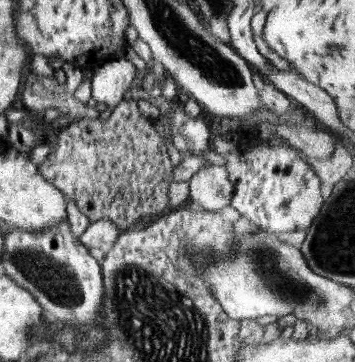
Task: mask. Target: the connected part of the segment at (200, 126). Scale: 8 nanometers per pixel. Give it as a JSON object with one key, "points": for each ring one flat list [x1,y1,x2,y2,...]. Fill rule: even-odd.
{"points":[[177,105,172,112,171,126,175,150,179,150,183,157,200,155,211,149,213,136,201,116,191,117]]}

